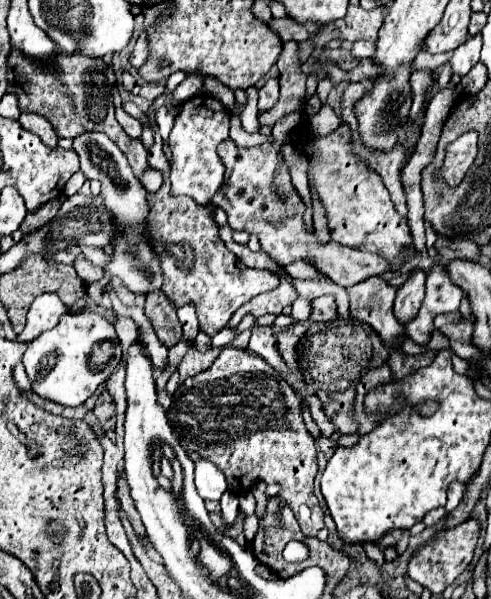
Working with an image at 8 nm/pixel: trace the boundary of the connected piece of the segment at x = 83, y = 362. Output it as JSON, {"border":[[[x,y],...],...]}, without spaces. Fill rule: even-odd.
{"border":[[[79,312],[79,314],[63,314],[59,324],[53,330],[43,332],[37,340],[33,340],[25,354],[23,364],[31,382],[31,390],[41,396],[43,400],[57,402],[61,406],[81,406],[89,396],[95,394],[99,384],[107,380],[107,376],[119,366],[121,362],[121,346],[115,346],[113,358],[103,366],[103,370],[93,372],[89,368],[89,358],[93,352],[93,324],[91,324],[91,312]]]}

